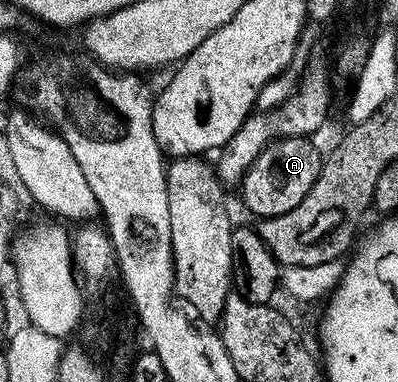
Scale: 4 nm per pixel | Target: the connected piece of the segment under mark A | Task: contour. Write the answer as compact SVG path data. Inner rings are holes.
M288 137L269 143L267 148L253 161L241 180L243 203L259 219L277 217L297 209L301 201L313 189L313 181L323 168L324 152L319 152L307 137Z

